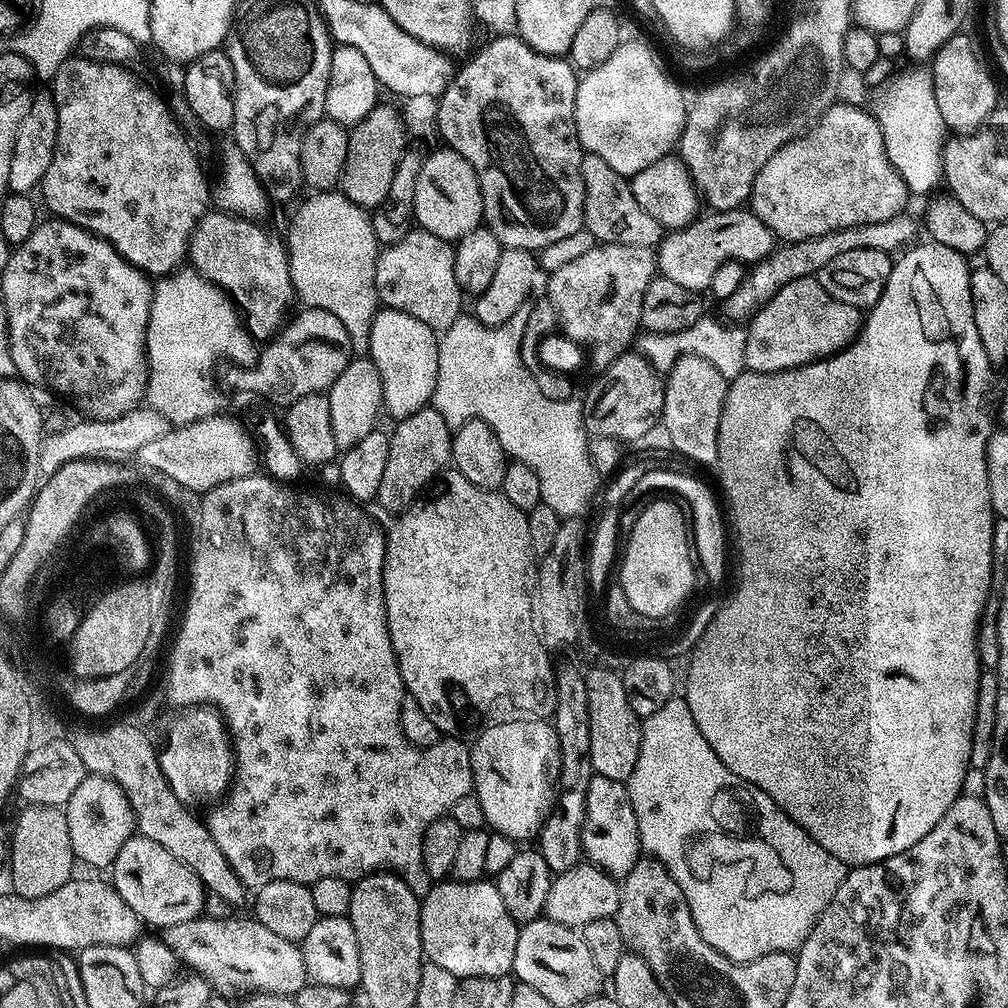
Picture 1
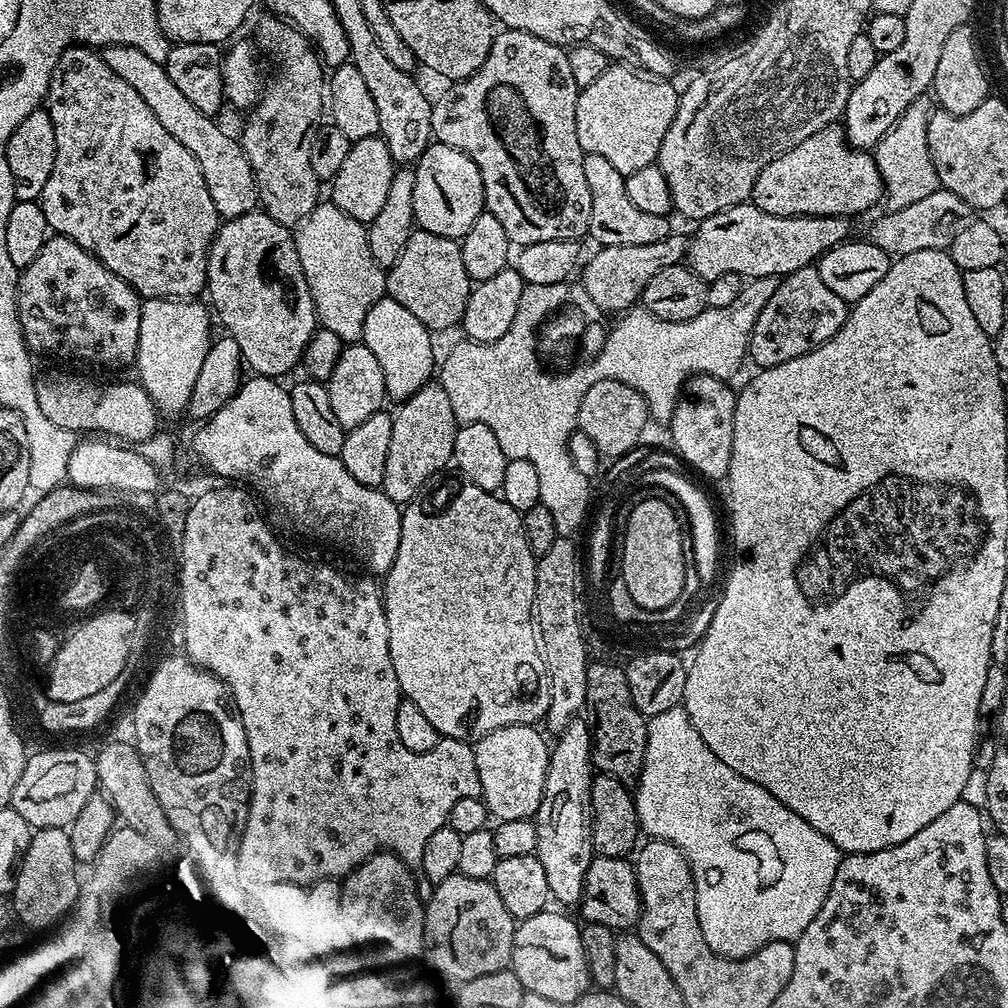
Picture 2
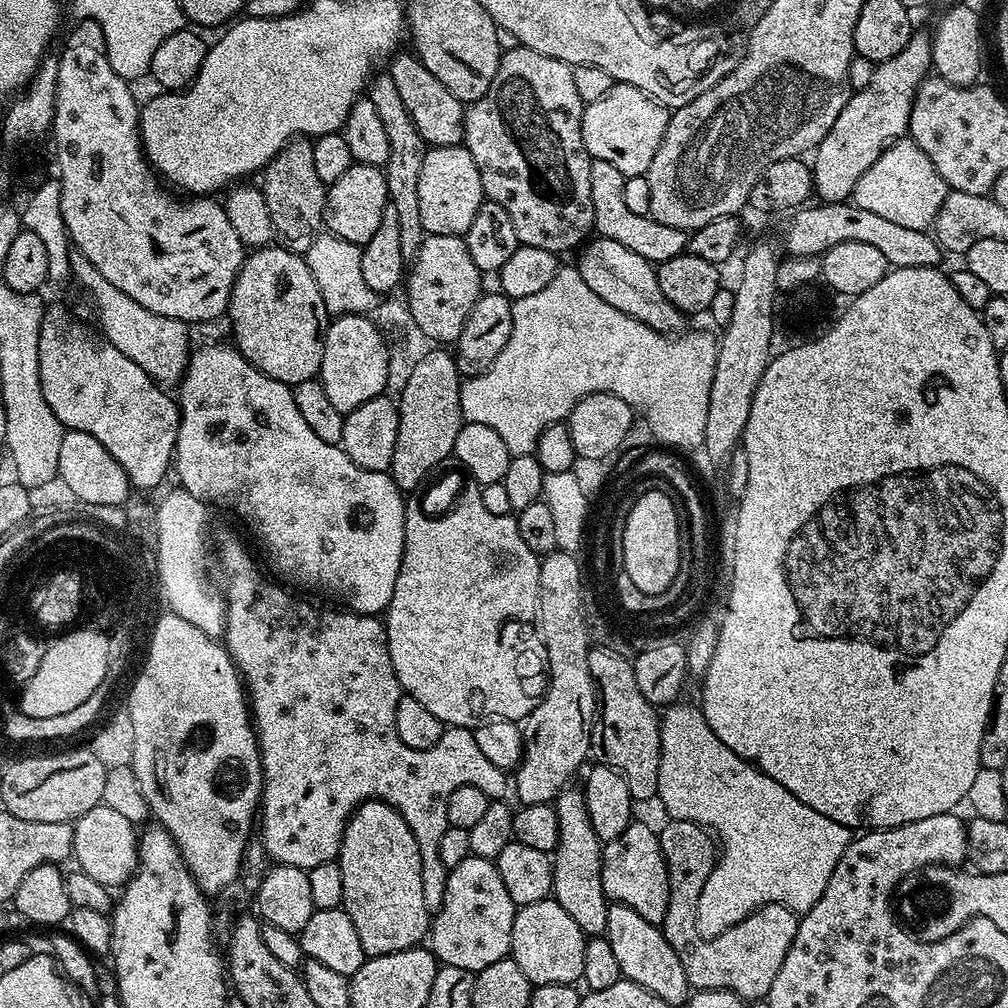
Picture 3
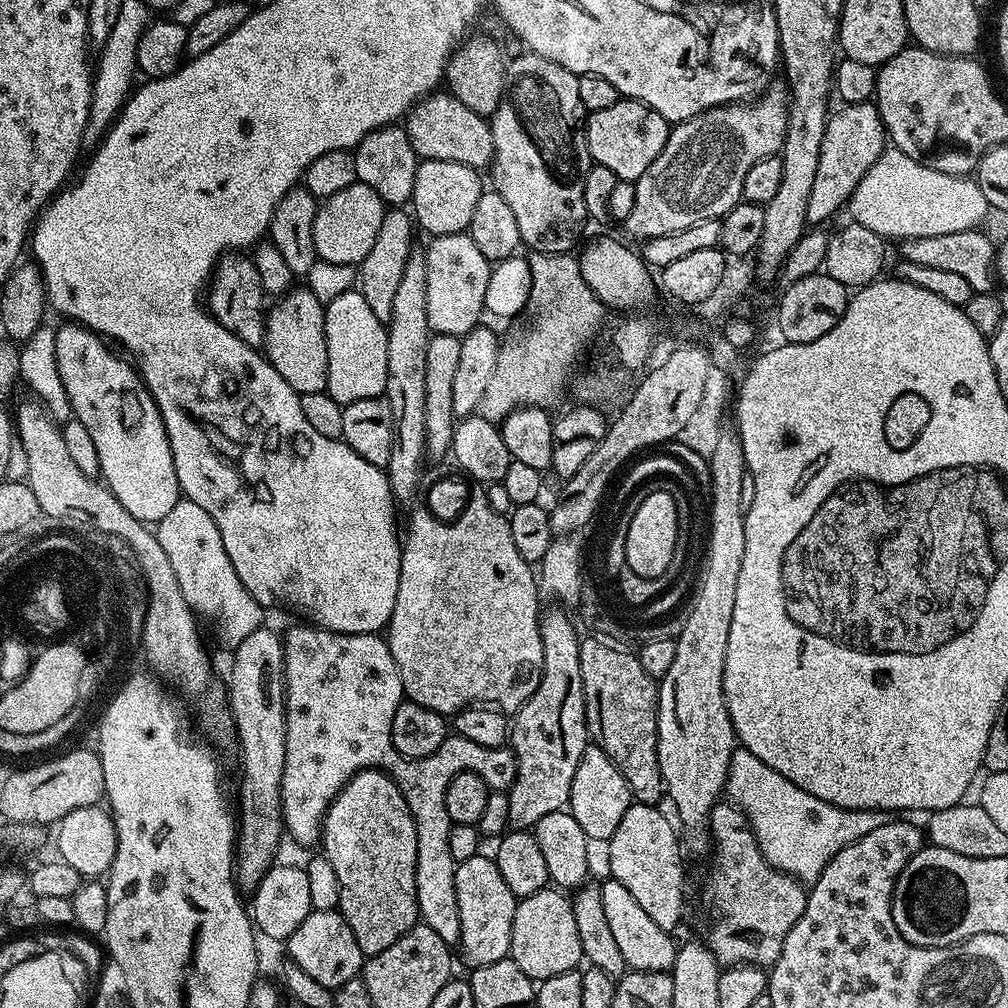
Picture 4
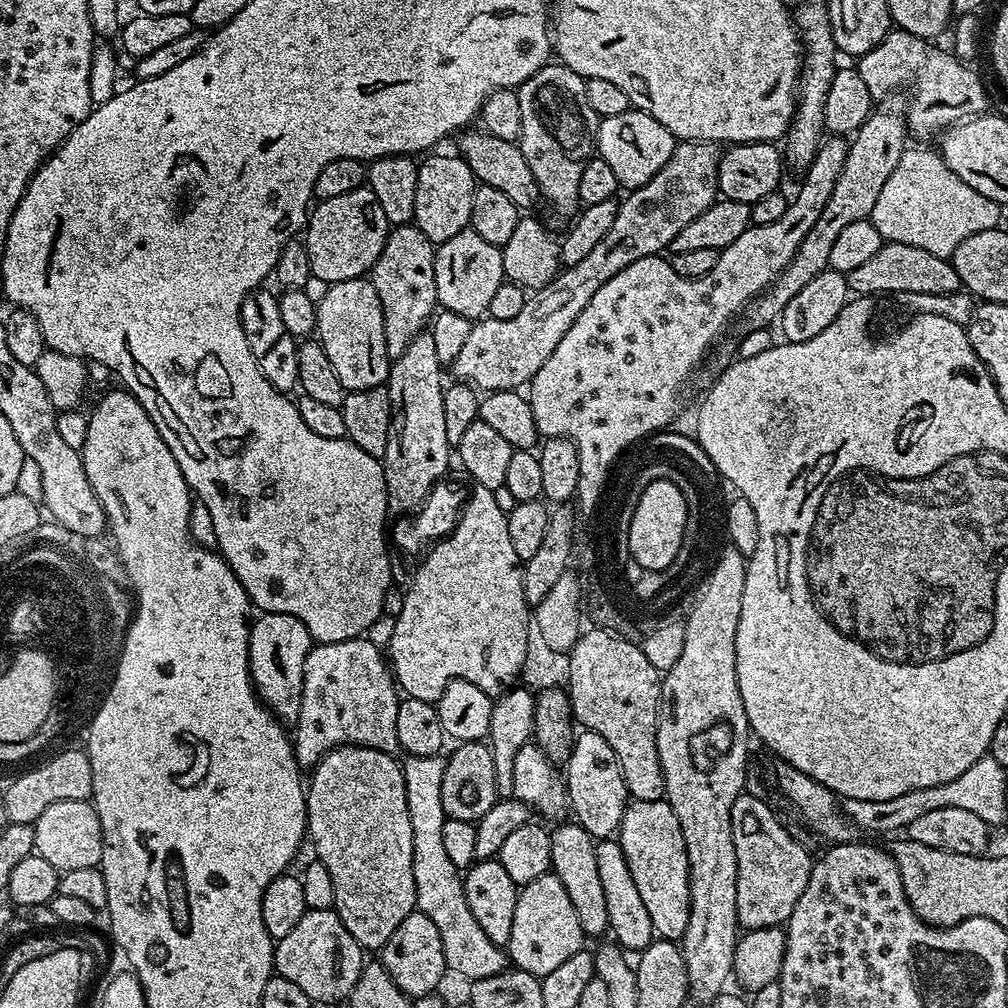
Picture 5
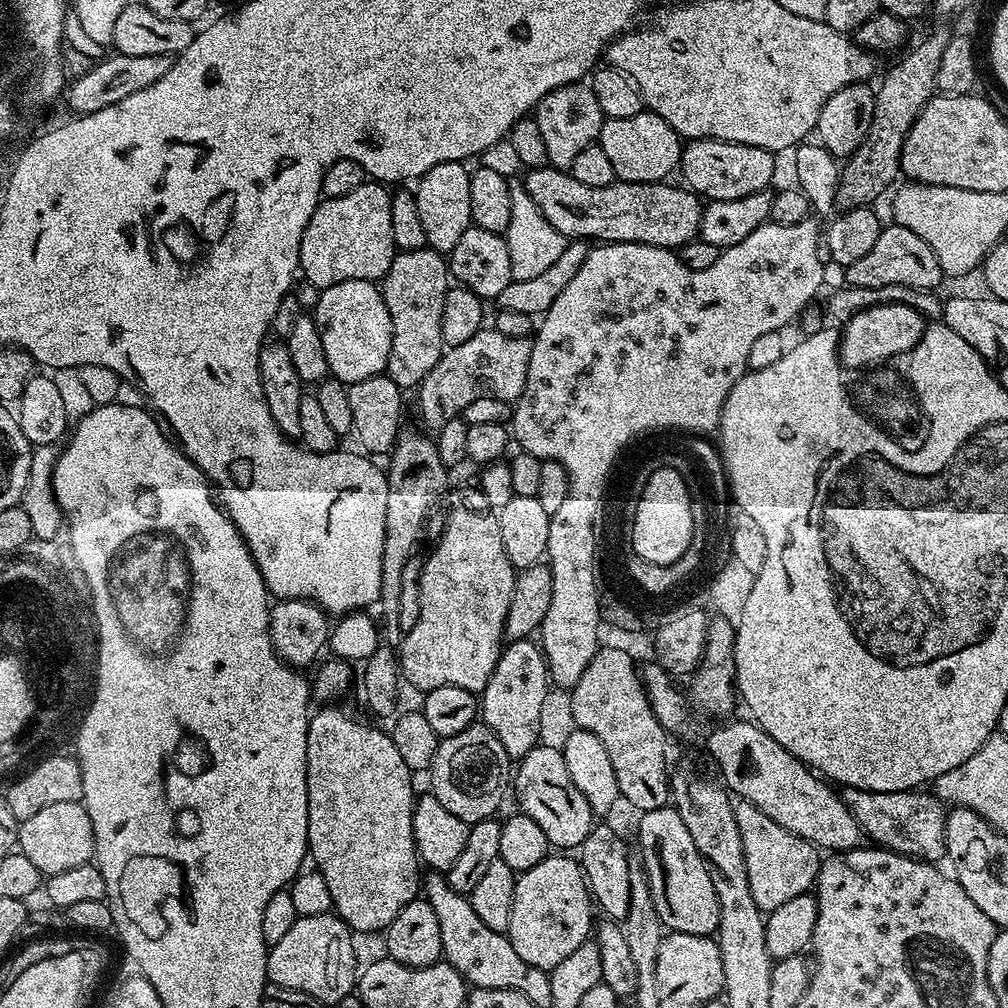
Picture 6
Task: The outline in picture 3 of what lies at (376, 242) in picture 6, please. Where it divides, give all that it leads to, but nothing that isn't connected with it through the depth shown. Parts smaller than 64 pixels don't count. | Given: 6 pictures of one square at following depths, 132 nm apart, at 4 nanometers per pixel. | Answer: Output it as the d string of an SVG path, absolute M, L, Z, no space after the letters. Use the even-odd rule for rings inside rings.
M354 162L350 170L338 178L338 182L327 185L323 227L333 236L362 246L374 238L374 230L378 230L378 222L382 222L384 207L388 203L388 187L383 171L375 164Z

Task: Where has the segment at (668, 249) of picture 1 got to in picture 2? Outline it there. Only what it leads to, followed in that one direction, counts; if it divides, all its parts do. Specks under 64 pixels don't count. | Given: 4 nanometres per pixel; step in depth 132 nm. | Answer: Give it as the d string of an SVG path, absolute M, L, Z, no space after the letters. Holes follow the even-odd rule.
M751 202L735 204L695 225L696 233L691 233L688 241L686 263L694 274L698 274L698 278L706 282L719 278L721 274L738 274L745 278L783 278L794 270L815 265L824 253L844 243L853 235L852 224L851 219L842 216L779 216L766 214Z

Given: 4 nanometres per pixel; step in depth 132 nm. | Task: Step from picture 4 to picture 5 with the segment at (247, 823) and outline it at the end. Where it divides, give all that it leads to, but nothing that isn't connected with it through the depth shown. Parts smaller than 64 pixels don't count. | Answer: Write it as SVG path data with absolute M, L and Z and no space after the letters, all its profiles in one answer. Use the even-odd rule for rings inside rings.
M265 612L251 621L248 629L248 669L252 675L252 684L260 701L271 710L273 716L285 726L295 726L302 706L302 686L304 685L304 663L308 652L314 647L310 630L294 614Z

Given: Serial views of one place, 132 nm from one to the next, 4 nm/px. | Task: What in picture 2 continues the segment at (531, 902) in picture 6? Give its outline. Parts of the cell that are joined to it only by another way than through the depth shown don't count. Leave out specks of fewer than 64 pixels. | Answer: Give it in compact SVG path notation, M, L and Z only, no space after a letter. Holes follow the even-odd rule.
M552 911L539 912L517 923L510 968L527 991L554 998L554 1002L562 1006L570 1006L589 991L592 975L580 937L581 925Z

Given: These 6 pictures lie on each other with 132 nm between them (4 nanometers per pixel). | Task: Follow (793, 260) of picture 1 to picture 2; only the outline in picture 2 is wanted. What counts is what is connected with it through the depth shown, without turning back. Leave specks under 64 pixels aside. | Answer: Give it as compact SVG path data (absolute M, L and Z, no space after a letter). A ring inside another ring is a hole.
M937 187L935 192L926 194L926 198L918 198L918 202L912 202L910 206L885 211L885 216L878 217L869 226L866 238L893 258L914 254L918 250L948 250L951 249L952 239L959 234L962 225L973 212L974 209L962 202L958 194Z

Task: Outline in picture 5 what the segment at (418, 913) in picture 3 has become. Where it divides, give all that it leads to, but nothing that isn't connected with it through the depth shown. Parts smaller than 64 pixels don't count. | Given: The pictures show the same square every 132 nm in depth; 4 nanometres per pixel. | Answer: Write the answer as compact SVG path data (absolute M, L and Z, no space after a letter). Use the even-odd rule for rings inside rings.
M341 744L338 748L332 748L328 753L316 763L315 768L311 769L309 779L306 784L306 803L308 805L308 822L306 825L306 836L312 840L312 848L315 859L322 862L322 866L326 866L326 870L330 870L330 879L334 882L334 898L336 903L334 911L340 915L340 920L346 926L346 930L350 930L350 934L360 943L360 947L365 950L379 950L384 947L386 941L390 938L390 934L394 934L394 930L398 930L402 918L406 918L406 914L417 911L416 906L416 887L414 886L414 834L410 826L410 806L408 805L408 791L406 790L406 782L404 781L404 769L401 761L391 752L383 752L382 750L374 750L373 748L363 748L357 744Z

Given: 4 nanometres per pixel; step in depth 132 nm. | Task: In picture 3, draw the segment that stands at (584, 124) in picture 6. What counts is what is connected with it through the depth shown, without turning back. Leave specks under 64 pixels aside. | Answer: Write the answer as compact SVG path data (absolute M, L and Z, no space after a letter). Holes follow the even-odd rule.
M512 46L512 49L505 51L500 57L500 65L498 66L498 74L494 74L494 82L490 82L490 90L486 90L486 94L482 94L482 98L478 98L473 104L467 105L464 113L464 138L463 147L468 149L470 158L474 158L474 166L478 166L478 174L482 178L482 186L484 187L485 197L494 202L498 202L498 206L502 206L502 210L506 210L506 214L510 214L510 222L514 222L514 234L518 234L521 244L526 246L538 246L538 250L550 250L557 254L568 252L571 248L579 249L593 235L594 229L594 202L590 202L590 166L592 165L592 157L589 156L586 146L582 142L582 118L584 117L585 105L582 98L578 98L578 89L574 87L574 74L572 73L573 65L562 62L558 58L550 58L546 54L538 54L538 50L530 50L523 46Z

